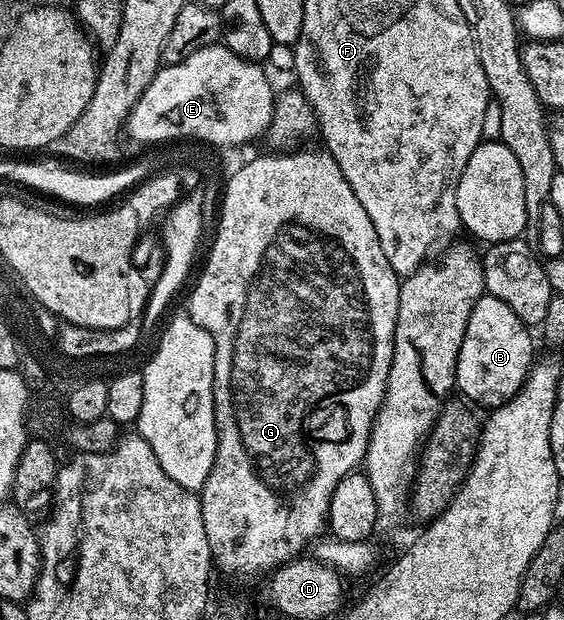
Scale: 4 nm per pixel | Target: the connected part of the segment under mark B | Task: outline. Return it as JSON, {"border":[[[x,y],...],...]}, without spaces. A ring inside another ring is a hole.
{"border":[[[481,298],[472,308],[472,316],[468,316],[468,328],[464,328],[464,344],[460,344],[460,360],[454,373],[457,389],[462,389],[461,397],[471,403],[479,402],[485,408],[502,406],[512,400],[536,362],[530,334],[520,316],[504,300]]]}

